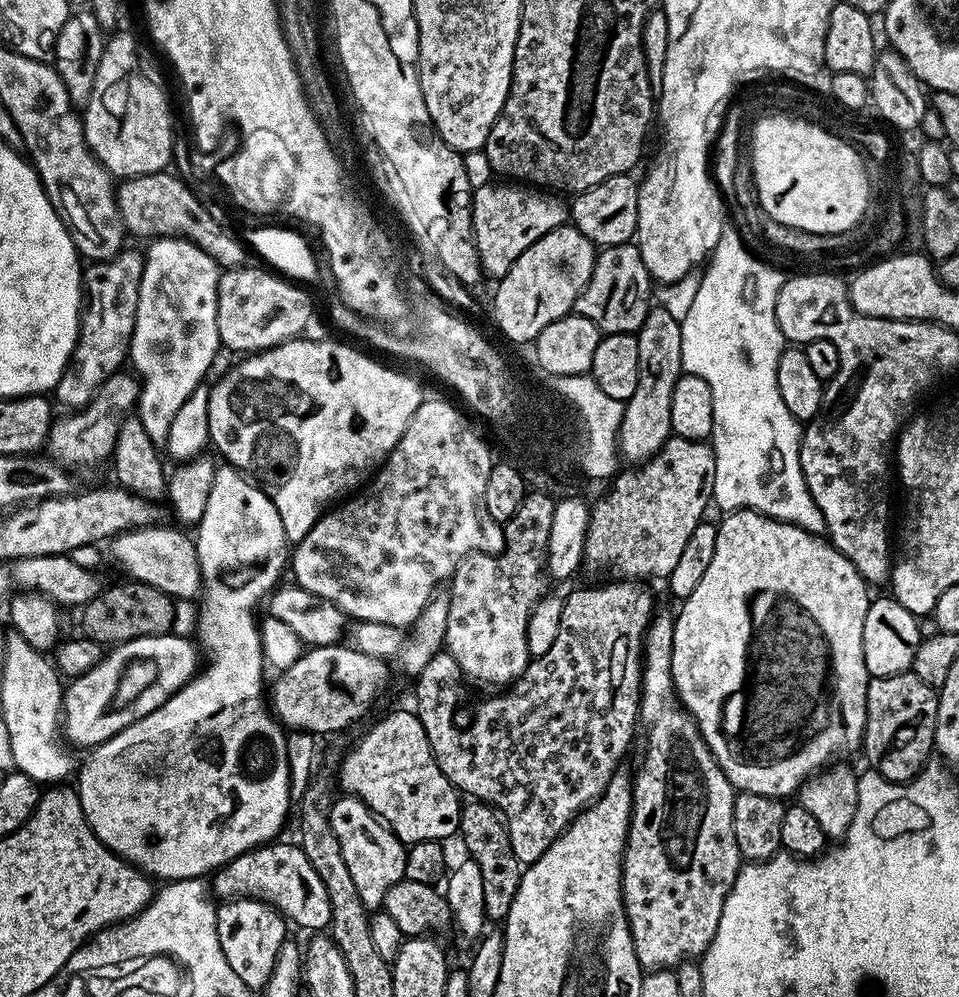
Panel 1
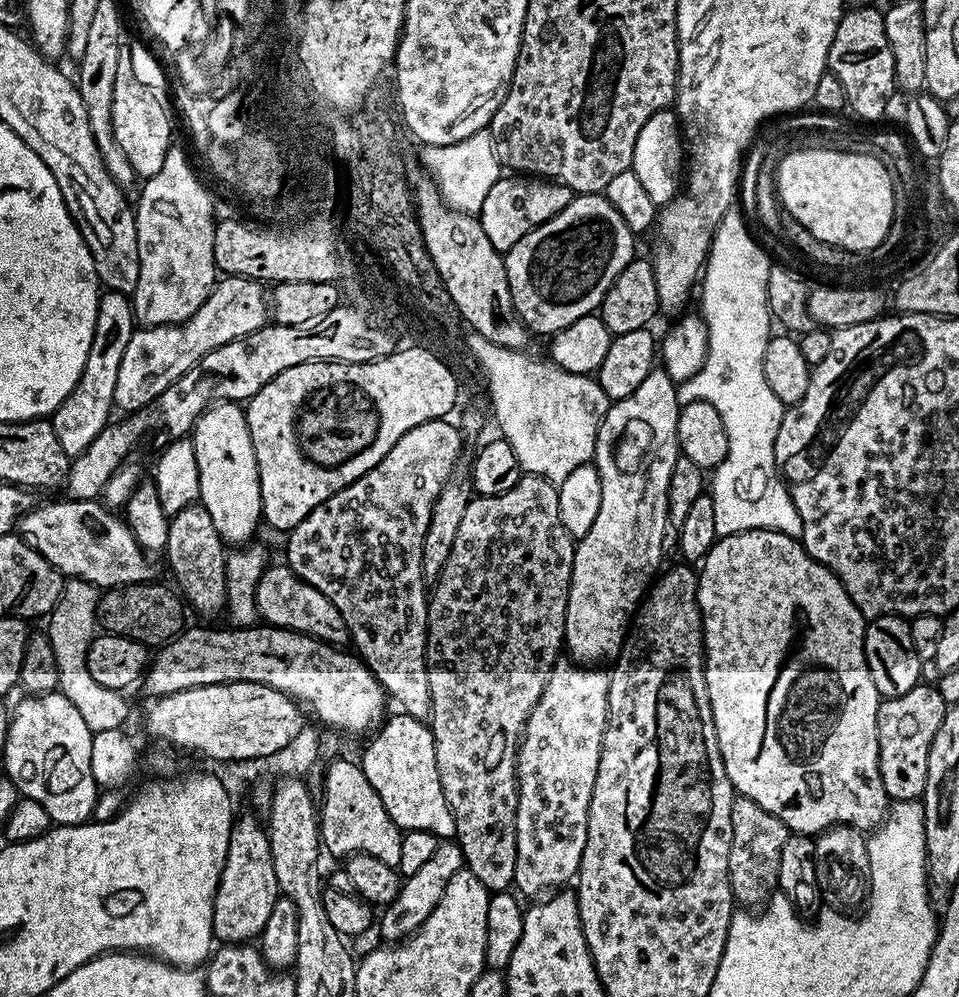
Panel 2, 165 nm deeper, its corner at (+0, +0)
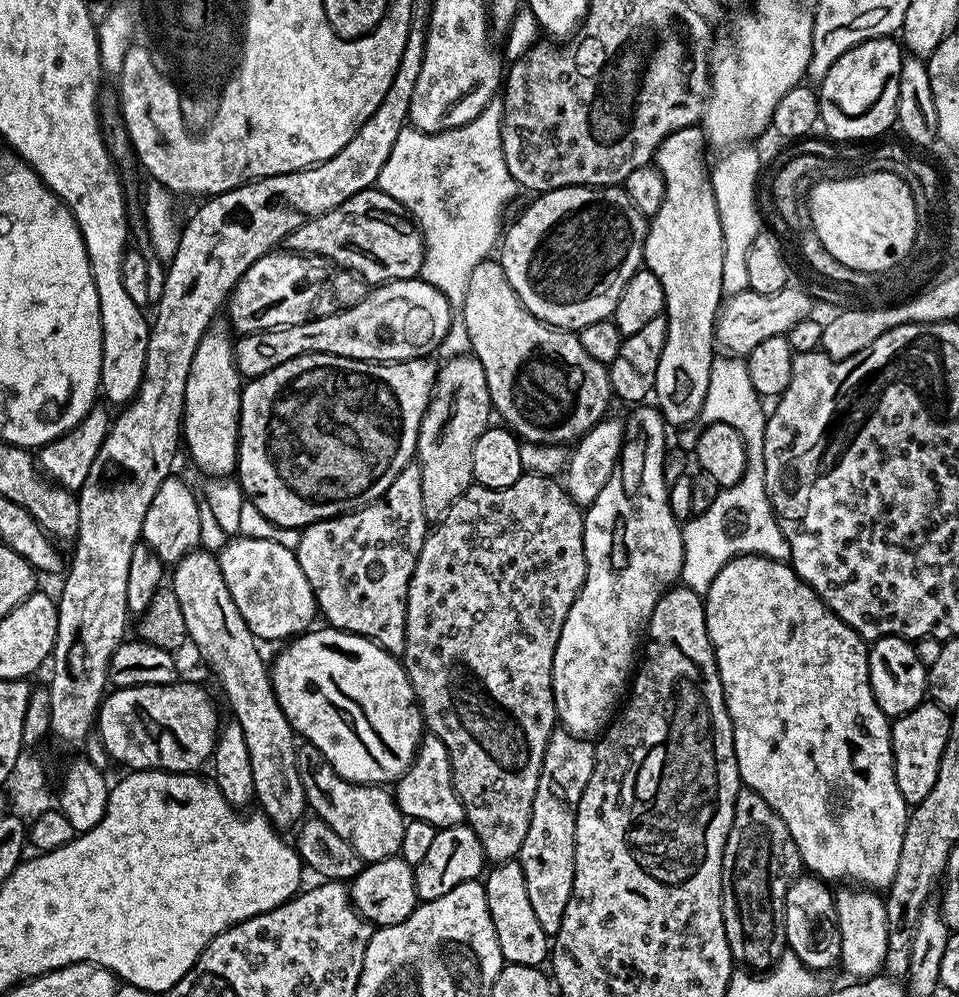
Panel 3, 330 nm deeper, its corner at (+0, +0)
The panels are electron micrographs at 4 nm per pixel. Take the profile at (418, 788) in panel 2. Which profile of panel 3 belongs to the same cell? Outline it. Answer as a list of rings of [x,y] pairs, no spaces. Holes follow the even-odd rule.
[[[431,734],[421,739],[420,748],[416,751],[411,766],[395,781],[394,795],[396,804],[408,820],[430,822],[437,830],[464,820],[464,807],[452,785],[448,751],[439,738]]]

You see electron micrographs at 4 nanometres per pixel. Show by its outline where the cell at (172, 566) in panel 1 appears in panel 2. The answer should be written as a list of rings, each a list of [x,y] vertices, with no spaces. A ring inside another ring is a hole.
[[[97,499],[64,500],[33,507],[20,517],[16,527],[20,538],[38,550],[62,576],[90,581],[100,590],[147,583],[155,577],[147,553],[138,546],[121,517]]]

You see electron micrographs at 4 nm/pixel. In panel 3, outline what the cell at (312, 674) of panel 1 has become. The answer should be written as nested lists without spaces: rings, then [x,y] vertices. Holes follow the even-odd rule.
[[[159,684],[158,686],[134,686],[109,691],[100,701],[100,710],[94,725],[102,746],[113,761],[125,764],[128,770],[159,770],[161,772],[186,772],[200,770],[212,759],[216,737],[222,727],[222,719],[216,713],[216,704],[200,684]]]

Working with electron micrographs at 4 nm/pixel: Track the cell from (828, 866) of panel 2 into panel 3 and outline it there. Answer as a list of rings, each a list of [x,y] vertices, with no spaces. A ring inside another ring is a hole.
[[[840,886],[834,892],[836,898],[836,925],[840,931],[839,967],[845,968],[852,978],[867,978],[877,975],[884,967],[886,958],[886,906],[884,896],[860,886]]]

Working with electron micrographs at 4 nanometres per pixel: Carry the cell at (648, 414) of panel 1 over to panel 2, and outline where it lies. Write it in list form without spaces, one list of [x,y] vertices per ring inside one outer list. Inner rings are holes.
[[[657,366],[653,368],[650,374],[646,374],[646,379],[639,384],[638,390],[634,390],[634,394],[630,394],[624,400],[609,403],[608,412],[604,415],[603,422],[600,423],[600,429],[596,435],[594,467],[600,476],[602,506],[598,506],[598,518],[594,518],[594,526],[590,526],[588,533],[585,536],[579,537],[576,544],[574,570],[572,571],[572,581],[568,591],[566,622],[564,623],[564,648],[567,655],[569,652],[572,655],[569,657],[581,666],[600,666],[605,663],[603,660],[608,660],[608,662],[615,661],[626,639],[626,629],[629,627],[634,613],[639,609],[646,593],[649,591],[650,585],[657,579],[658,573],[661,571],[662,563],[660,564],[660,559],[664,556],[664,535],[667,534],[668,528],[670,529],[670,521],[668,519],[670,478],[674,474],[674,466],[680,456],[680,443],[676,439],[678,438],[678,414],[682,405],[680,405],[676,397],[677,387],[677,381],[672,380],[670,374],[664,372],[663,367]]]

